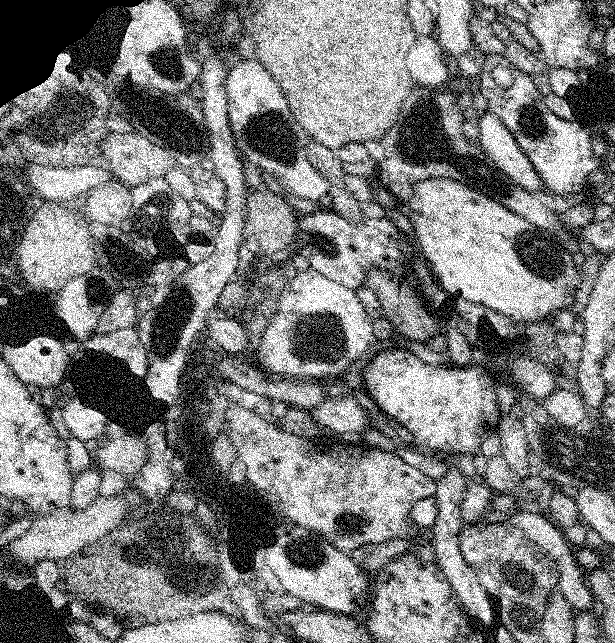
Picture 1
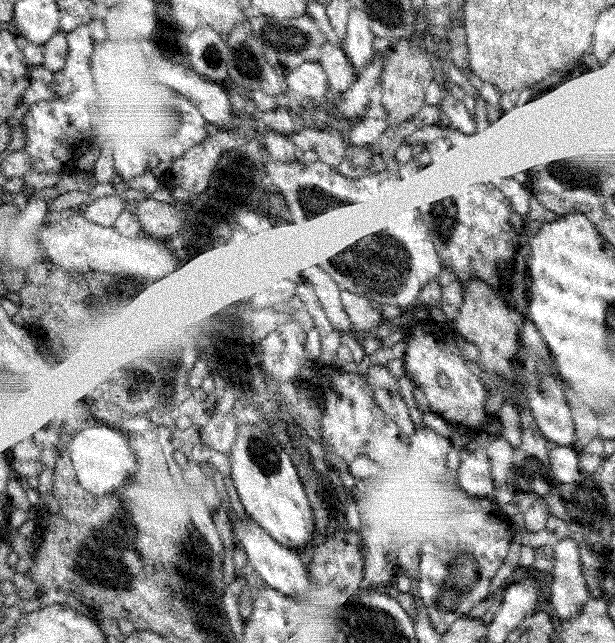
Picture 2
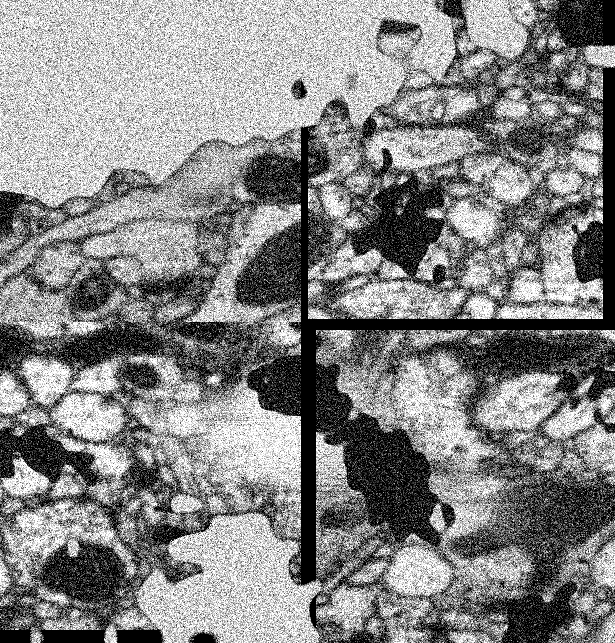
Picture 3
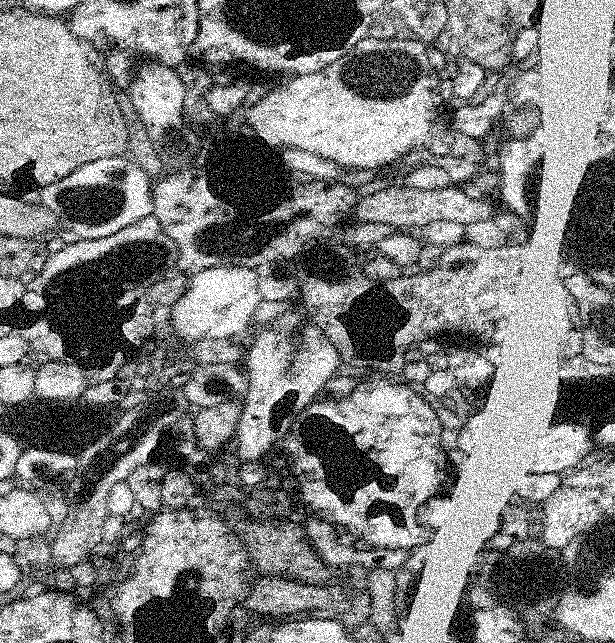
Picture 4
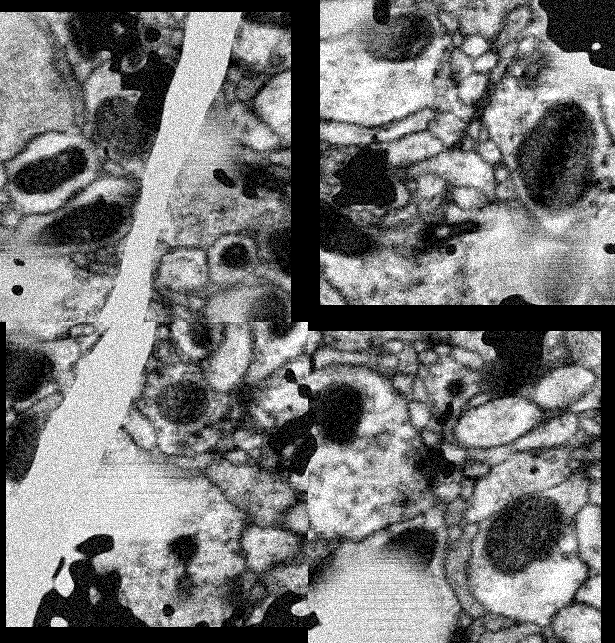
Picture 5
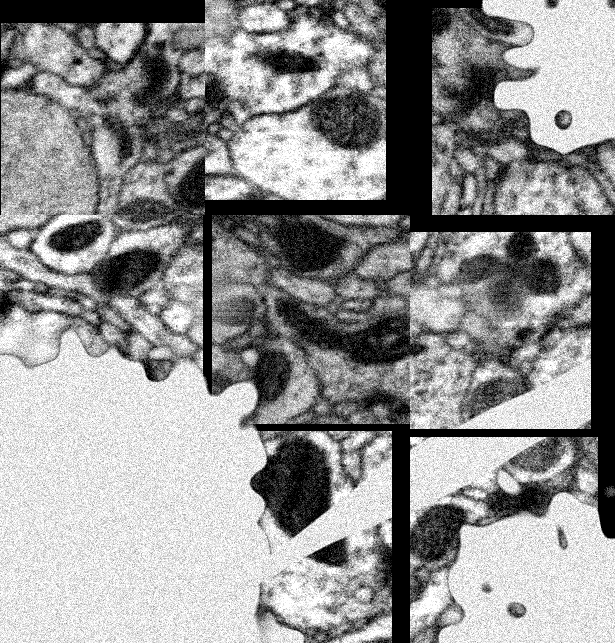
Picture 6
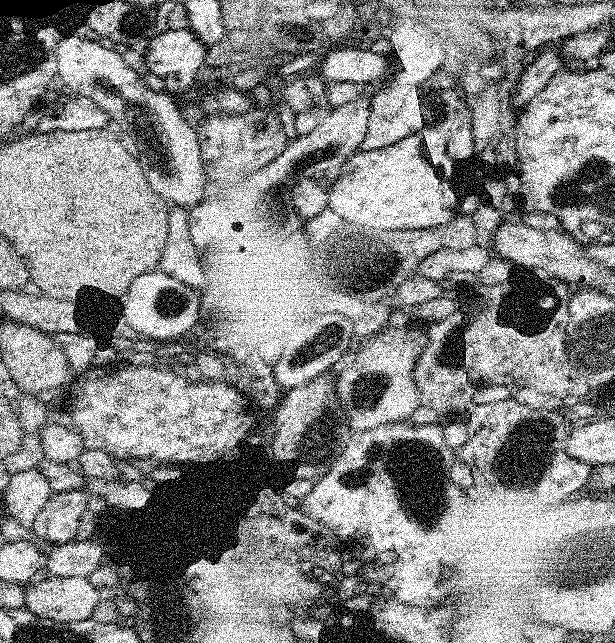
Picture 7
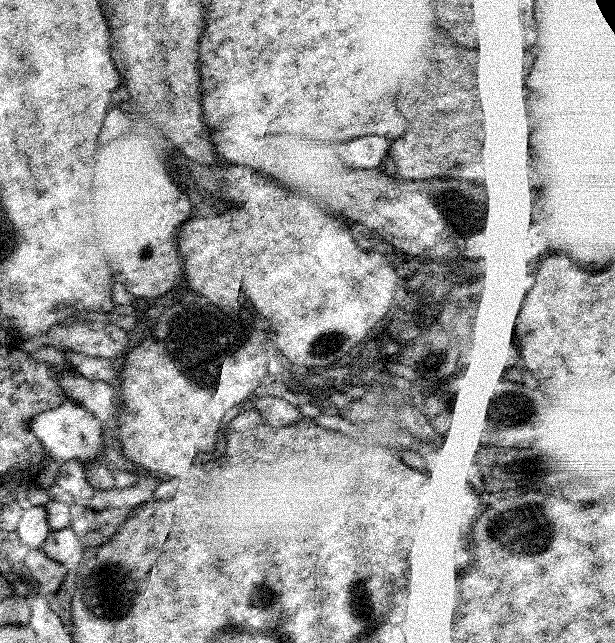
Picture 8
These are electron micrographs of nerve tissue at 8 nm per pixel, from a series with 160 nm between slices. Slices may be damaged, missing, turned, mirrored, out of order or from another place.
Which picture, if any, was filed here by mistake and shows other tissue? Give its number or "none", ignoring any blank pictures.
8

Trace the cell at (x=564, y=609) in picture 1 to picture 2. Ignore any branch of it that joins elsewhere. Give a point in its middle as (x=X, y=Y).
(x=459, y=642)

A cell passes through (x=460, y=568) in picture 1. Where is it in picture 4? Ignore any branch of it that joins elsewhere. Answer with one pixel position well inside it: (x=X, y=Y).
(x=402, y=247)

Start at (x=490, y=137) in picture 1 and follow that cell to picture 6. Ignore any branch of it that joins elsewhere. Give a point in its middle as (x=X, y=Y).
(x=120, y=109)

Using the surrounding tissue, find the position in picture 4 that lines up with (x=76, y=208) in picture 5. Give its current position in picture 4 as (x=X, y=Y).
(x=135, y=236)

